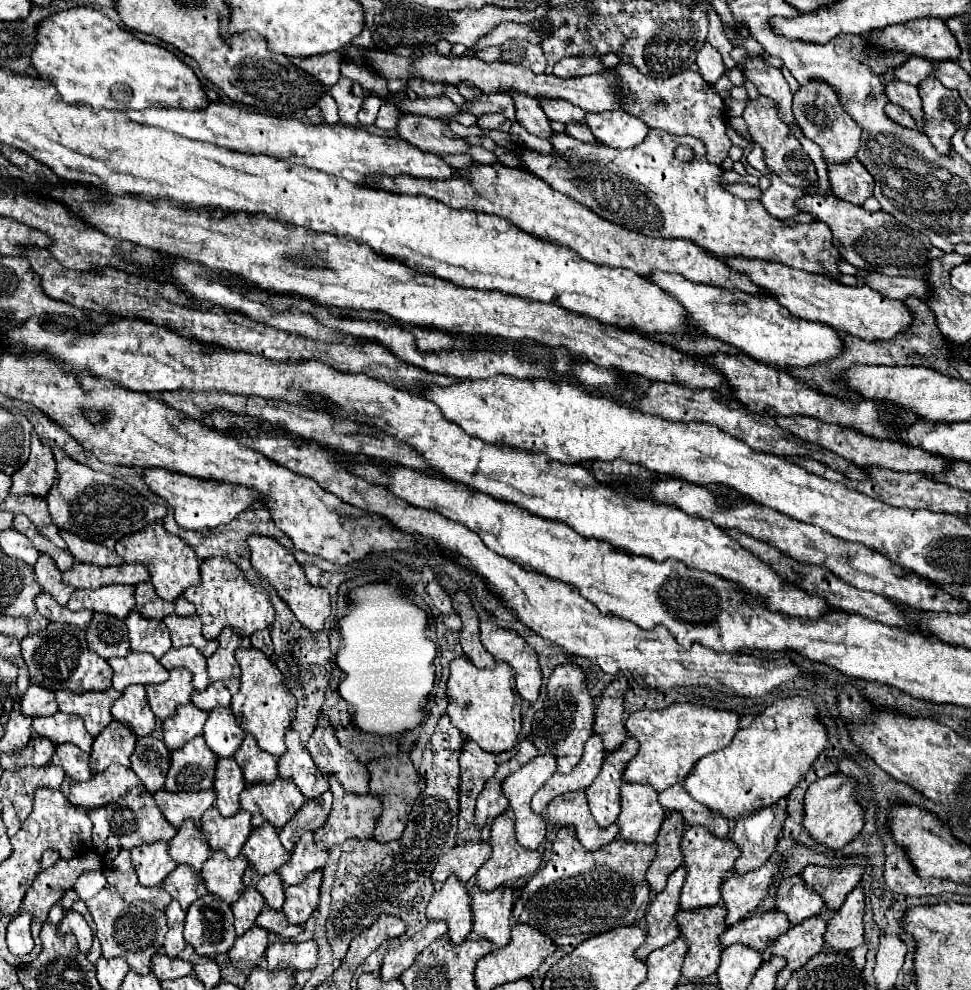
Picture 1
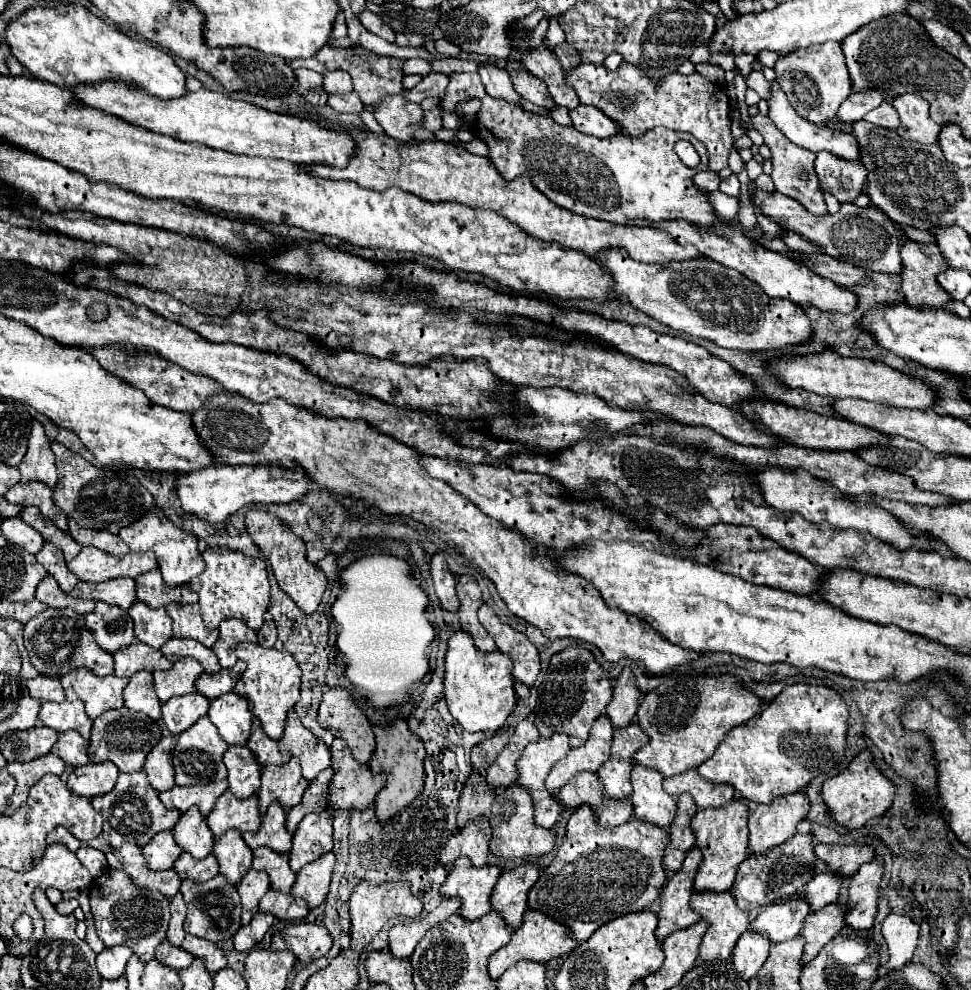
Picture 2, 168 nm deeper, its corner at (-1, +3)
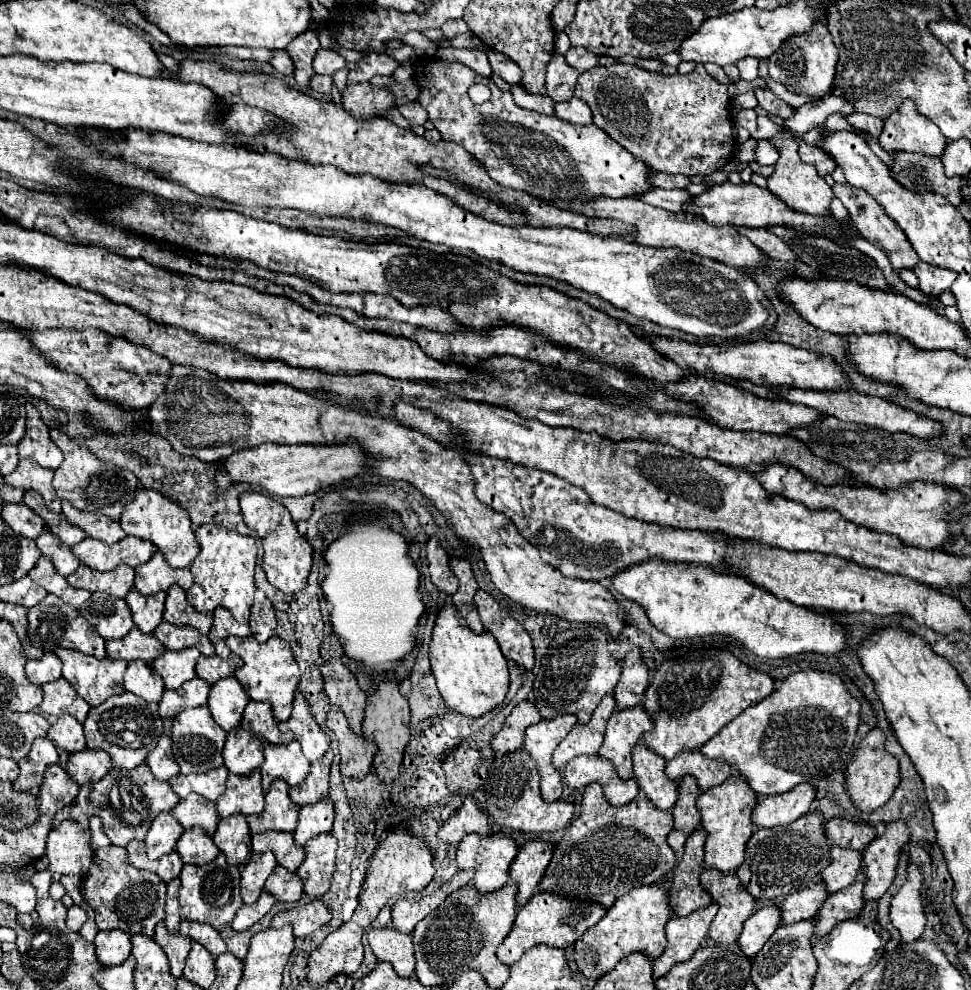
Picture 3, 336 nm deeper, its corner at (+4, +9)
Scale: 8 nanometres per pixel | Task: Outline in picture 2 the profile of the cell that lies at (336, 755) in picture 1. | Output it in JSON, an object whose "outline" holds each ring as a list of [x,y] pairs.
{"outline":[[[328,689],[318,709],[318,723],[332,733],[332,737],[344,737],[350,755],[368,765],[374,753],[374,733],[358,703],[346,689]]]}

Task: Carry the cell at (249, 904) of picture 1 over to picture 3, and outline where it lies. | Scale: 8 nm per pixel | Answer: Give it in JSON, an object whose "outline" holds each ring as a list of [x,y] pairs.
{"outline":[[[251,853],[249,861],[241,869],[241,897],[247,905],[255,903],[263,891],[265,879],[277,867],[275,855],[269,853]]]}

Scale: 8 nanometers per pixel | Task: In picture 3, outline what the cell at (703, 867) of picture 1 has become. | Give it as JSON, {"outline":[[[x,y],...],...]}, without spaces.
{"outline":[[[731,775],[725,783],[701,793],[701,797],[697,799],[697,809],[701,811],[701,825],[707,831],[707,841],[705,841],[707,867],[715,867],[723,873],[737,871],[737,867],[745,859],[745,845],[753,835],[753,831],[757,829],[753,827],[751,821],[755,805],[757,805],[757,795],[743,779],[743,775]]]}

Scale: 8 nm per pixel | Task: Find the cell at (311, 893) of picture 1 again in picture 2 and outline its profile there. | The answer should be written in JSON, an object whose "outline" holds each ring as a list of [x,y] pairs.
{"outline":[[[326,853],[318,861],[304,865],[296,873],[296,883],[292,887],[292,897],[302,897],[308,909],[314,909],[324,903],[330,887],[330,875],[334,869],[334,853]]]}

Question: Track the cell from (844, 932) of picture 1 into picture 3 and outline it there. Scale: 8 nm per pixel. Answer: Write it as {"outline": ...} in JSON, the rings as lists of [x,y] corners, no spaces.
{"outline":[[[891,821],[891,823],[885,825],[885,833],[877,835],[869,843],[869,847],[863,851],[863,873],[867,875],[867,881],[865,881],[865,901],[879,899],[889,889],[889,885],[893,883],[895,873],[897,873],[899,855],[901,855],[903,847],[909,841],[911,841],[911,831],[909,831],[907,823],[905,821]]]}

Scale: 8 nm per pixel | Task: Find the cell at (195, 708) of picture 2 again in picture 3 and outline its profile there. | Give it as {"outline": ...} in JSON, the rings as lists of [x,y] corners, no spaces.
{"outline":[[[195,677],[189,683],[183,683],[179,689],[165,691],[163,693],[163,699],[159,703],[159,715],[163,719],[173,719],[183,709],[207,705],[209,689],[211,689],[209,683],[205,683],[203,679]]]}

